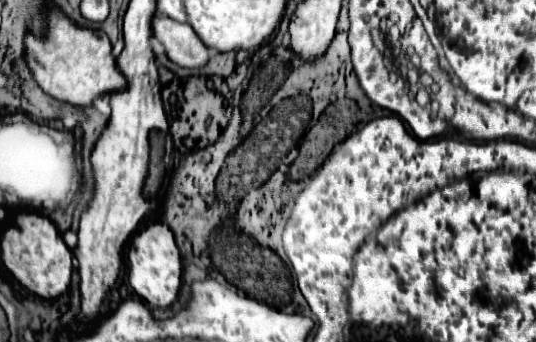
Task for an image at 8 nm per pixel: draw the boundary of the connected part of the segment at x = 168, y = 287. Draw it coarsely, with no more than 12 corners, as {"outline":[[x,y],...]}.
{"outline":[[168,225],[126,249],[132,289],[154,307],[178,297],[182,263]]}

